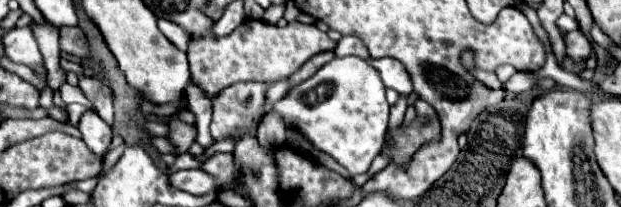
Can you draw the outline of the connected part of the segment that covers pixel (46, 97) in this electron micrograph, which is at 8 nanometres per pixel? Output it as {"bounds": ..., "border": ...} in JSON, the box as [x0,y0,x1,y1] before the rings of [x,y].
{"bounds":[41,87,57,117],"border":[[[43,87],[43,89],[41,89],[41,107],[49,109],[51,117],[57,117],[55,107],[53,107],[53,89],[51,89],[51,87]]]}

